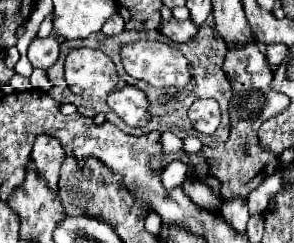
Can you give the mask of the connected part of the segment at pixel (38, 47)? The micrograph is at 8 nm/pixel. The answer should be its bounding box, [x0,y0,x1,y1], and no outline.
[28,36,58,70]

